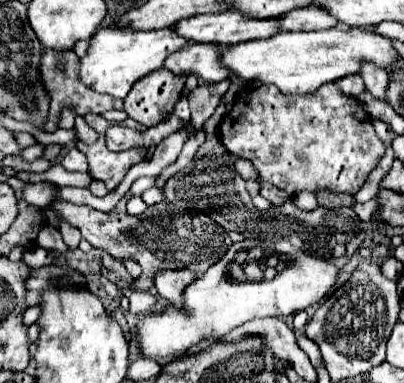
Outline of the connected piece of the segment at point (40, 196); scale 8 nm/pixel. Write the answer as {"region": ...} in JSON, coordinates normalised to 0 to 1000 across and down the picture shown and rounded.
{"region":[[[124,475],[72,478],[72,491],[57,499],[57,520],[74,535],[109,543],[129,525],[136,493],[139,486]]]}

